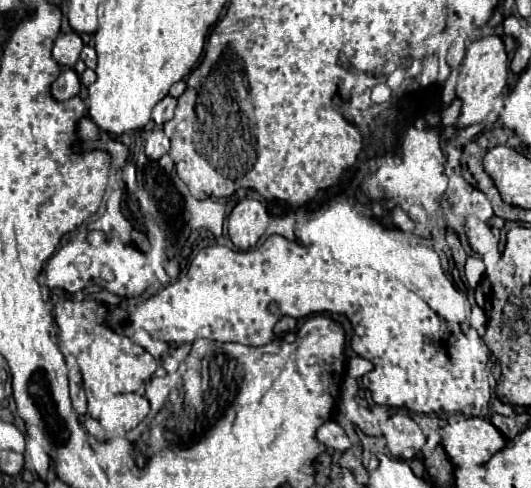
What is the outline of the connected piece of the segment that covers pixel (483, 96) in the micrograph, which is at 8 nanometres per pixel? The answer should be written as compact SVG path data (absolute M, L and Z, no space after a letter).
M484 37L480 41L474 41L466 57L460 65L460 77L456 83L456 99L460 101L460 117L456 121L456 129L466 129L470 125L476 125L486 119L486 115L492 111L494 99L502 95L506 81L508 81L508 57L506 49L500 37Z

